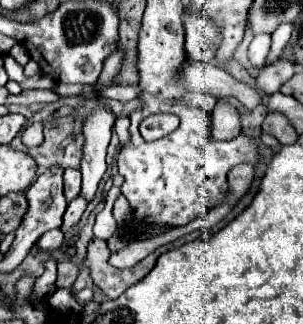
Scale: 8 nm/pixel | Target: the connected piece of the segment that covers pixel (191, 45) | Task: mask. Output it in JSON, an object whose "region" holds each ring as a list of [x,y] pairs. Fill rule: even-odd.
{"region":[[[189,16],[185,20],[185,52],[191,58],[211,62],[219,44],[219,30],[205,16]]]}

